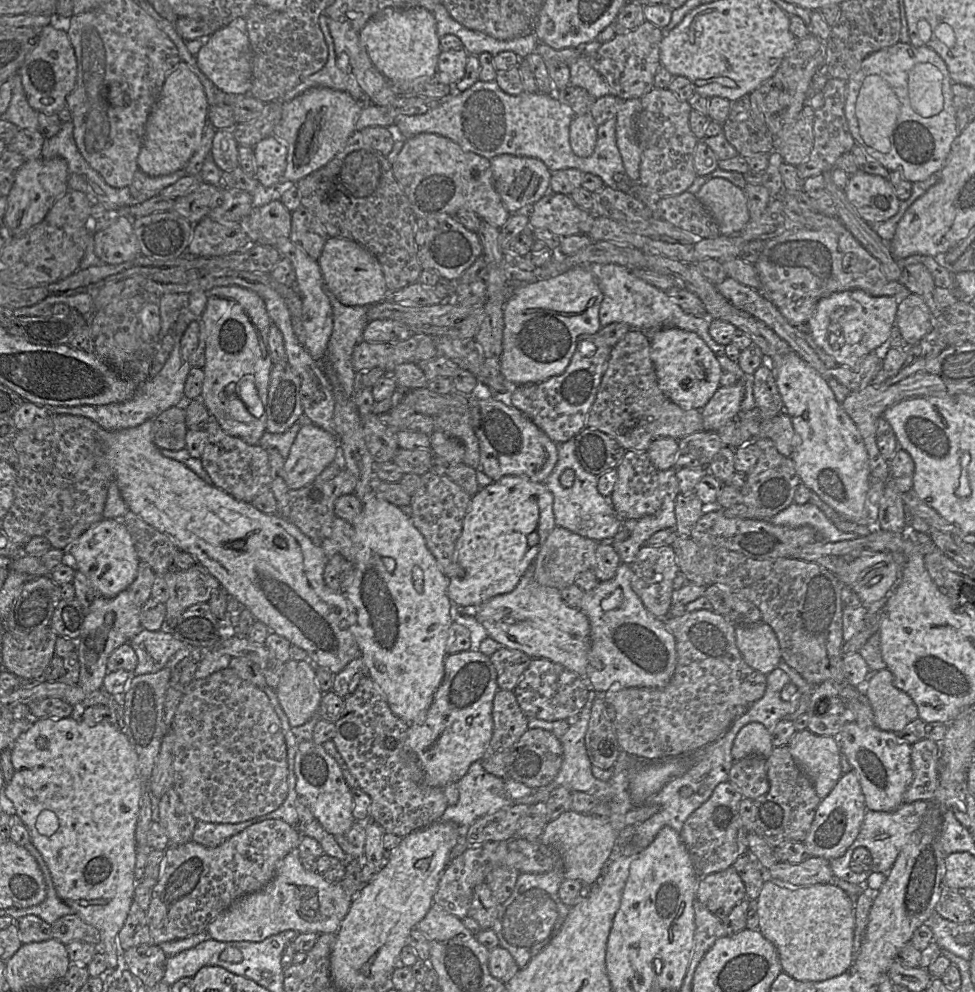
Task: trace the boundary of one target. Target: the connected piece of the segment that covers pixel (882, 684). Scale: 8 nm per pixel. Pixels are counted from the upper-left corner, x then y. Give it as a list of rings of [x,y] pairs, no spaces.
[[[889,669],[872,673],[863,687],[877,728],[897,733],[919,718],[914,701],[894,686],[894,676]]]

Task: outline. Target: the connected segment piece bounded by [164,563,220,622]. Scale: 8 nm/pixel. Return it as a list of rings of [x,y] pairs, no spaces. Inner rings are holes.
[[[199,563],[187,570],[172,568],[164,579],[168,588],[165,602],[166,621],[174,620],[189,606],[208,602],[214,589],[220,587],[218,580]]]

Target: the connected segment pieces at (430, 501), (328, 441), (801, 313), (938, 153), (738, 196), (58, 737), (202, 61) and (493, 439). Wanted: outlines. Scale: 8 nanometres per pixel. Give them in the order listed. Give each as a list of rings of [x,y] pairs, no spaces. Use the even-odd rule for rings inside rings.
[[[428,471],[420,477],[420,484],[412,495],[410,503],[412,521],[424,536],[427,547],[436,558],[442,572],[449,579],[463,578],[465,571],[456,561],[455,547],[472,496],[447,475],[437,475]]]
[[[305,419],[283,465],[288,488],[300,489],[312,483],[337,459],[337,437]]]
[[[843,224],[823,229],[792,229],[766,240],[764,249],[754,266],[761,282],[760,294],[771,301],[794,326],[807,324],[819,300],[833,293],[859,289],[871,296],[894,296],[907,289],[899,281],[887,279],[880,262],[861,245]]]
[[[899,41],[893,46],[870,54],[862,61],[859,70],[847,81],[845,116],[851,135],[869,156],[889,171],[900,172],[902,177],[911,183],[927,180],[932,174],[942,170],[950,155],[952,143],[959,135],[952,83],[944,60],[928,46],[914,47],[912,44]],[[920,62],[933,64],[943,75],[943,109],[928,118],[920,116],[912,109],[908,93],[909,71]]]
[[[711,178],[696,197],[717,222],[720,235],[737,235],[750,220],[743,189],[725,178]]]
[[[65,717],[61,719],[34,719],[32,726],[17,738],[11,749],[11,762],[14,767],[14,775],[11,781],[4,787],[5,795],[10,799],[16,809],[16,815],[20,817],[25,824],[30,842],[36,847],[43,857],[49,872],[58,897],[68,906],[74,909],[75,913],[87,924],[95,927],[101,936],[101,941],[97,945],[97,949],[101,950],[106,957],[107,970],[113,971],[118,965],[119,943],[118,934],[123,927],[128,916],[132,902],[134,901],[135,886],[137,880],[134,875],[137,842],[136,842],[136,826],[139,815],[140,798],[144,790],[144,784],[138,775],[138,757],[134,747],[128,740],[128,737],[115,727],[107,722],[100,722],[95,725],[85,723],[81,718]],[[30,787],[35,791],[34,798],[27,797],[23,789]],[[43,810],[50,810],[55,813],[58,818],[58,829],[50,836],[42,835],[36,828],[36,820],[38,815]]]
[[[238,17],[206,38],[196,59],[202,73],[222,92],[227,94],[249,94],[252,62],[246,19]]]
[[[492,396],[487,399],[470,397],[470,414],[472,427],[480,446],[480,470],[494,482],[504,476],[522,476],[534,482],[545,482],[551,474],[558,460],[557,444],[541,431],[520,410],[514,408],[507,401]]]

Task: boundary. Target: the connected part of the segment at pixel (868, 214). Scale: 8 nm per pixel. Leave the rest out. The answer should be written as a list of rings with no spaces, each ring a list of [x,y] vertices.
[[[861,169],[849,177],[844,191],[848,201],[868,224],[888,220],[898,212],[901,203],[888,179]]]

